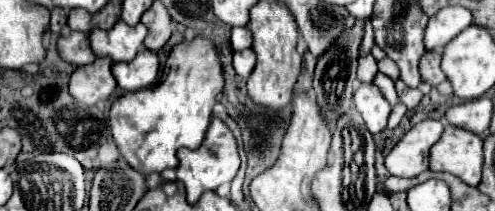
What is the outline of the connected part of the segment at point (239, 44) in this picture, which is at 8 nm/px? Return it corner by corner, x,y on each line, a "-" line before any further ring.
234,27
230,45
232,45
232,51
242,51
252,47
252,33
248,31
248,27

